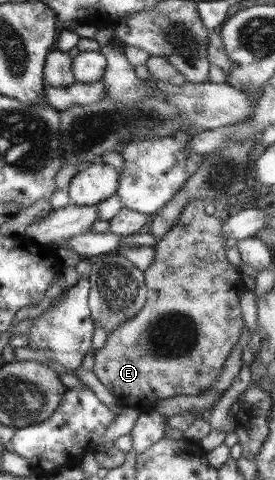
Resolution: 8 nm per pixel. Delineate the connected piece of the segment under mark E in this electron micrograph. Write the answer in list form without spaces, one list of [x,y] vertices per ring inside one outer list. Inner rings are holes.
[[[200,199],[190,203],[184,213],[180,217],[178,224],[168,233],[163,236],[161,241],[155,247],[156,258],[150,265],[150,268],[145,271],[145,279],[149,288],[147,294],[146,306],[133,318],[125,320],[116,330],[113,330],[107,338],[107,342],[103,348],[94,350],[95,363],[92,371],[107,390],[118,400],[118,404],[122,407],[134,408],[140,414],[149,413],[154,410],[161,400],[168,400],[180,395],[200,396],[202,393],[211,390],[211,386],[215,384],[220,373],[224,370],[228,358],[236,349],[236,345],[240,343],[243,336],[243,330],[246,327],[246,320],[241,305],[242,295],[247,292],[244,287],[244,276],[240,276],[239,267],[232,265],[226,260],[226,237],[223,235],[222,229],[224,221],[217,216],[208,215],[204,212],[204,207],[208,202],[200,201]]]

